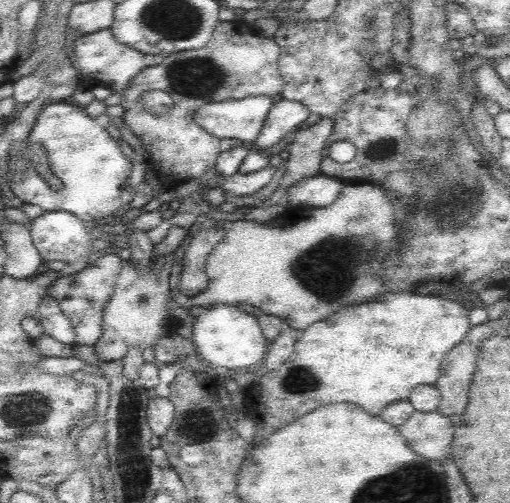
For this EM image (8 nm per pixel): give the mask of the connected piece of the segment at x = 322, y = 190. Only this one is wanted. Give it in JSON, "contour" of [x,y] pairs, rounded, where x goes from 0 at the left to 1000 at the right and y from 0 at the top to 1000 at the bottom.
{"contour":[[[625,344],[620,350],[596,352],[565,372],[565,408],[582,412],[596,404],[618,414],[643,412],[663,392],[671,372],[675,364],[667,354],[635,352]]]}

